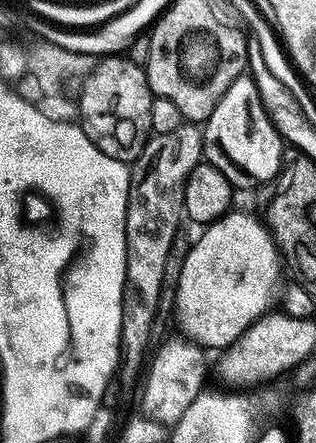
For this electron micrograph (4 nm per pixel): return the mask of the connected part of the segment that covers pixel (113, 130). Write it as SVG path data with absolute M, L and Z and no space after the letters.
M104 57L83 80L82 85L84 88L80 91L80 97L78 96L79 118L82 120L84 132L92 138L92 144L98 149L102 149L102 153L106 153L118 161L129 165L135 164L152 135L150 105L154 96L148 84L147 70L131 57Z

